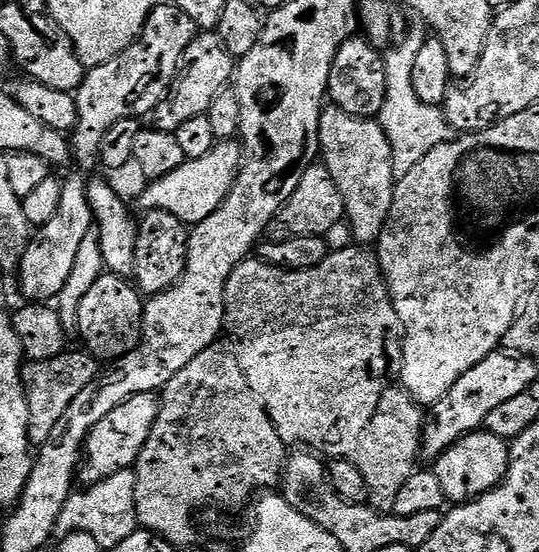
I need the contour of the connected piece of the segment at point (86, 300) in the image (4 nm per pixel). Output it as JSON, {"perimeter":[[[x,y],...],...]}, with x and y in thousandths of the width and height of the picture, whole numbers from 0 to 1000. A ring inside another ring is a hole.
{"perimeter":[[[193,493],[152,538],[143,563],[143,607],[156,620],[148,621],[161,639],[184,650],[186,658],[206,659],[249,634],[265,601],[267,553],[260,527],[234,502]]]}

